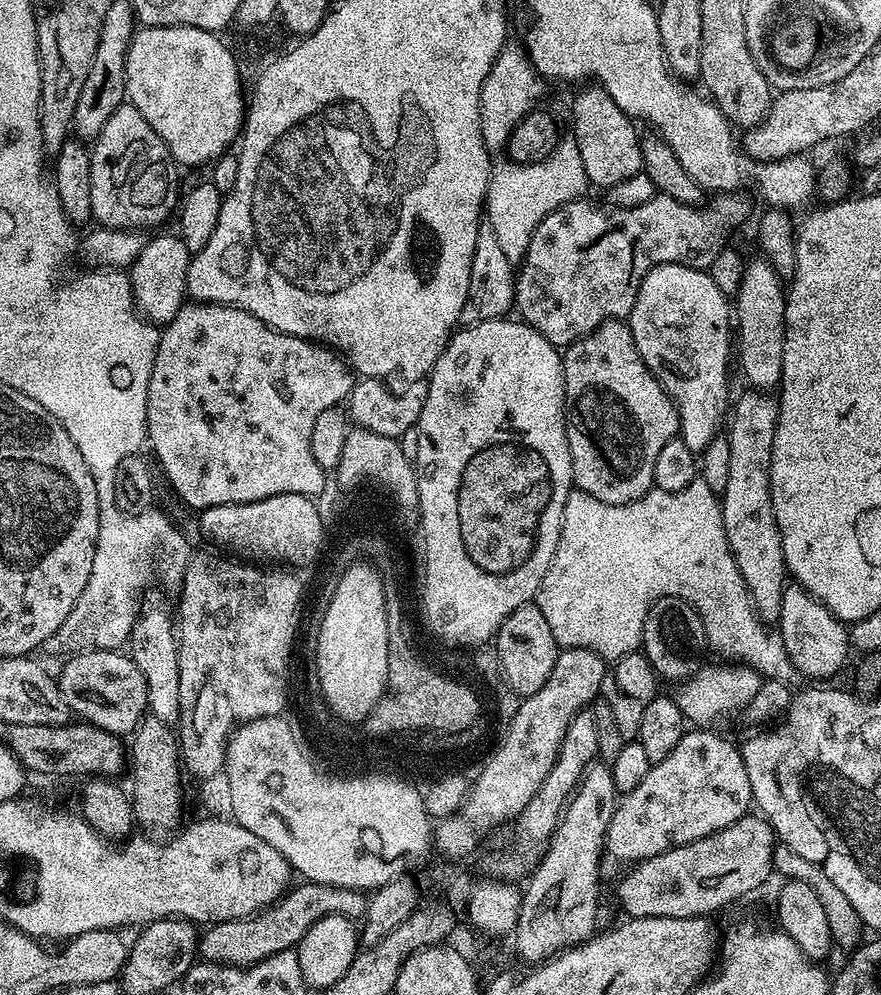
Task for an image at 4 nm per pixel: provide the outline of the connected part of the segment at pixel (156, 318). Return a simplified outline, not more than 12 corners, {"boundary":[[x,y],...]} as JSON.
{"boundary":[[178,234],[145,243],[128,277],[163,326],[187,297],[192,253]]}

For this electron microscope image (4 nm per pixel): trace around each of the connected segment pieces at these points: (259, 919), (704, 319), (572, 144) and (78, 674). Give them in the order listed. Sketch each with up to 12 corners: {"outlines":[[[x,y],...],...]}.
{"outlines":[[[300,882],[254,916],[199,937],[210,964],[247,968],[295,949],[327,916],[356,922],[359,888]],[[656,264],[626,318],[703,454],[730,412],[734,312],[711,271]],[[576,141],[497,163],[486,222],[519,265],[538,222],[590,185]],[[120,650],[69,655],[58,683],[81,721],[131,737],[146,678]]]}

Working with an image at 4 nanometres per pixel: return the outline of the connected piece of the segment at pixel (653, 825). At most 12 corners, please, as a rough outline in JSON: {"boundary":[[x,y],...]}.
{"boundary":[[716,730],[685,731],[610,818],[631,862],[749,815],[750,774]]}

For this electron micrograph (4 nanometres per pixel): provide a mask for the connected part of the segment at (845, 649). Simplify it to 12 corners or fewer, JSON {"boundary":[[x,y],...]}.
{"boundary":[[795,582],[778,631],[797,673],[828,679],[850,653],[844,621]]}

